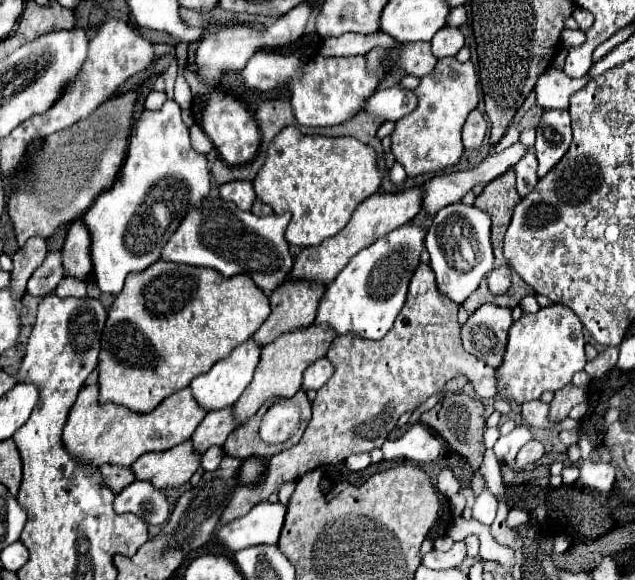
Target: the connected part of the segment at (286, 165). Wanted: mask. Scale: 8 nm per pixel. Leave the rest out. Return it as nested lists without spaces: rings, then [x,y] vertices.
[[[285,127],[269,145],[265,165],[257,173],[253,185],[261,201],[273,207],[275,213],[291,211],[291,223],[285,231],[287,241],[295,247],[319,245],[323,239],[337,235],[347,221],[351,219],[353,209],[371,197],[381,185],[381,171],[377,163],[377,151],[353,137],[321,137],[321,135],[303,135],[297,127]]]

